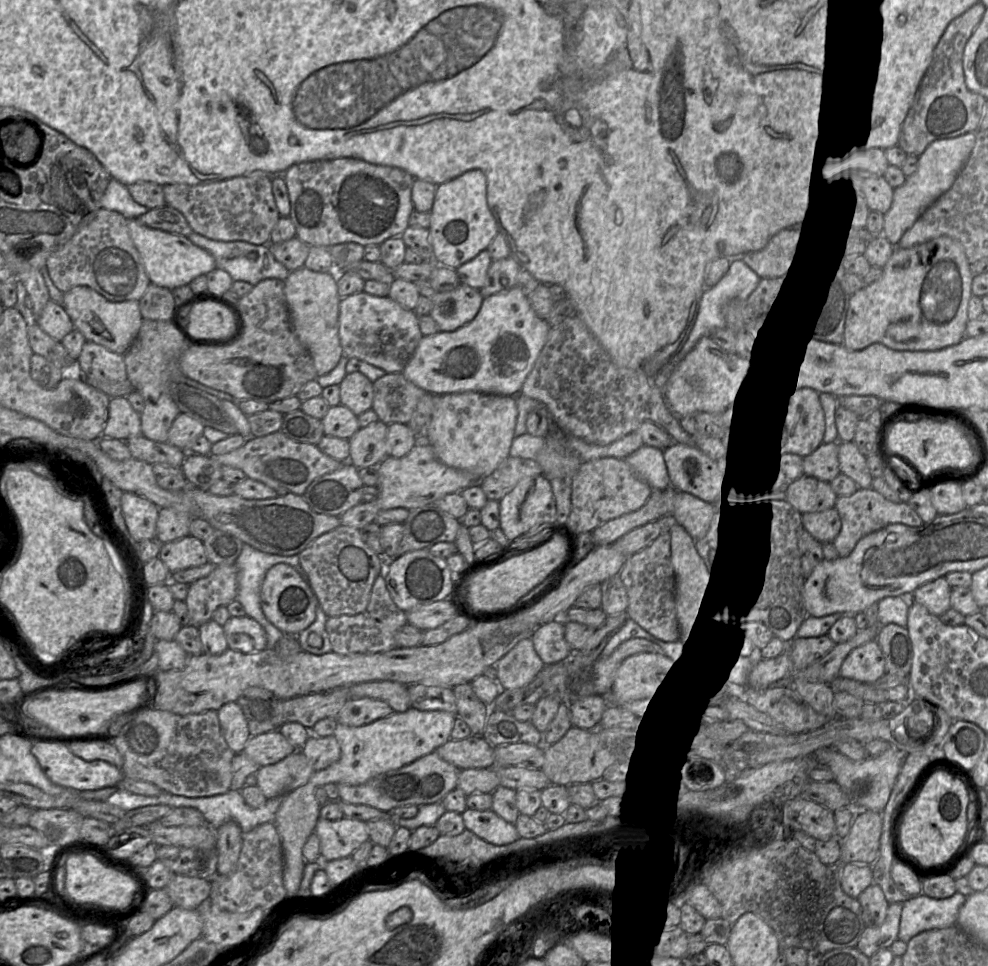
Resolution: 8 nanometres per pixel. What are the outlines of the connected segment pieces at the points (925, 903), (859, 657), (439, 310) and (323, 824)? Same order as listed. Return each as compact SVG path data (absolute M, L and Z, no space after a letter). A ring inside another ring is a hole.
M957 892L947 898L931 898L923 893L903 902L898 939L908 943L915 935L956 925L958 912L967 896Z
M876 640L852 649L840 668L842 677L864 683L873 683L885 673L884 655Z
M461 283L451 291L436 292L430 299L433 304L430 315L438 324L440 331L455 331L476 317L484 297L479 289Z
M347 817L336 821L319 818L315 833L320 839L321 858L324 861L350 857L364 842L370 840L366 822Z

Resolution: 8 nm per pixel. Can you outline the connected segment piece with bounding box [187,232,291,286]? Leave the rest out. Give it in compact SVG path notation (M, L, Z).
M196 232L187 237L195 245L209 252L215 259L216 267L227 271L234 281L245 281L255 286L264 279L275 278L285 281L291 272L275 259L269 243L255 245L246 241L217 241Z

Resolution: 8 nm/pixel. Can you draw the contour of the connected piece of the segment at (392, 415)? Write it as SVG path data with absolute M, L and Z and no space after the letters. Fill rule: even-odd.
M386 373L373 382L372 410L386 423L404 423L412 417L419 399L429 393L407 380L403 373Z

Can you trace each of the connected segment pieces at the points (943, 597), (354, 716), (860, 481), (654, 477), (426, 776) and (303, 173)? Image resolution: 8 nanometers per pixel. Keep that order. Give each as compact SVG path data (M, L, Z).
M939 577L918 587L909 597L923 605L931 614L941 616L951 608L950 595L952 588L946 578Z
M374 698L349 700L339 712L336 720L347 726L363 726L394 713L386 702Z
M852 441L839 442L838 460L840 472L851 478L859 489L871 488L874 478L867 466L867 457L860 453Z
M643 445L629 454L625 461L632 471L647 482L653 490L663 490L670 485L664 449Z
M433 752L400 769L380 774L362 785L337 784L339 799L350 804L371 806L383 812L392 812L395 808L402 806L433 804L441 802L449 792L457 788L460 771L456 766L446 762L436 752Z
M338 158L294 164L283 175L296 237L310 247L345 242L380 245L388 238L400 237L409 226L415 178L401 168Z

